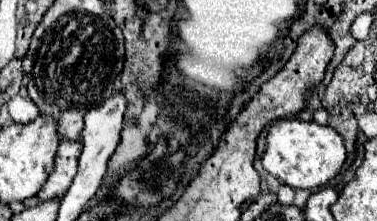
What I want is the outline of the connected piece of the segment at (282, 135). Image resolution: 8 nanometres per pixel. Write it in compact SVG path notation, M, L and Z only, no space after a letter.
M290 118L276 120L268 130L262 166L266 172L276 176L282 184L290 188L322 188L342 170L344 162L346 162L344 140L330 126Z

